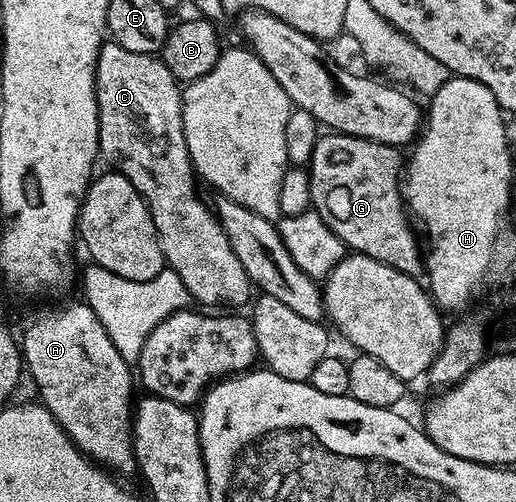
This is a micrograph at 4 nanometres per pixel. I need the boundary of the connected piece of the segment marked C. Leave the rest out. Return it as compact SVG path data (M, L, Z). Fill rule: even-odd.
M113 42L103 43L102 48L98 51L98 69L94 75L94 93L98 95L98 151L101 159L107 160L107 165L113 166L117 171L124 174L124 178L128 178L128 182L132 182L132 186L136 186L136 190L145 198L148 210L152 214L152 222L158 231L158 241L162 247L162 253L166 259L166 267L171 268L180 278L180 282L184 282L184 286L189 290L191 297L195 301L199 300L202 304L215 304L218 310L238 310L246 299L251 299L252 285L248 274L244 274L244 266L240 266L240 258L236 258L236 250L232 250L232 245L228 242L228 234L224 234L224 226L220 226L218 217L214 214L214 209L209 203L206 204L198 197L198 188L194 185L196 181L196 173L194 165L190 162L188 154L188 146L184 138L184 130L182 129L182 94L183 89L180 87L179 80L172 74L172 70L168 70L168 66L154 54L136 54L132 50L124 50L124 46Z

